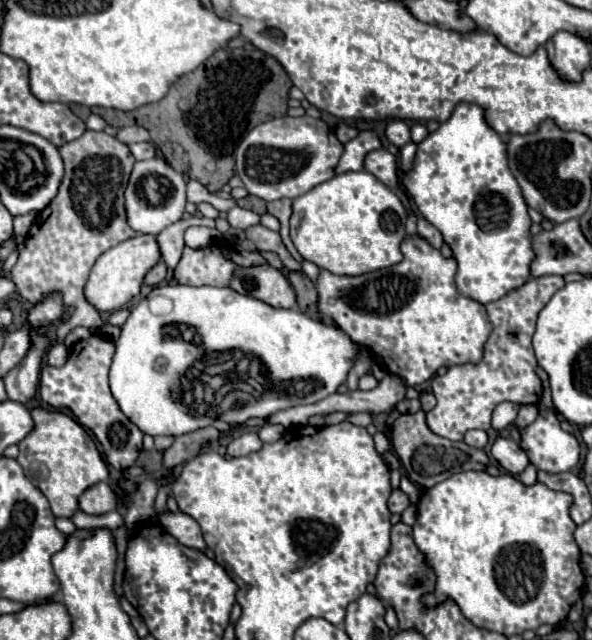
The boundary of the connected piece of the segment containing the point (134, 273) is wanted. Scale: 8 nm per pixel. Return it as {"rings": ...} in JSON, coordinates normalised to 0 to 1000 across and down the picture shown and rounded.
{"rings":[[[231,367],[218,377],[208,377],[204,383],[177,392],[157,414],[154,430],[144,442],[144,467],[167,486],[167,489],[188,489],[215,477],[221,467],[228,467],[238,455],[242,433],[248,423],[272,405],[265,377],[258,367]]]}

